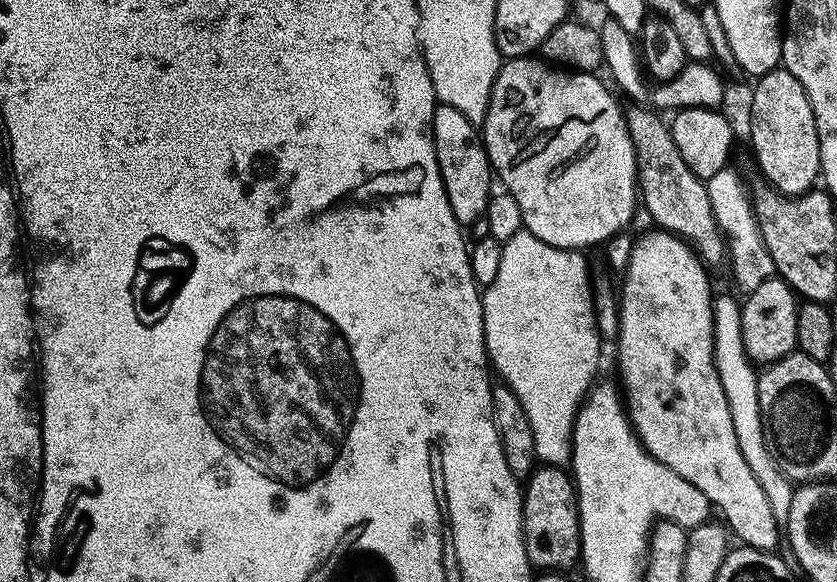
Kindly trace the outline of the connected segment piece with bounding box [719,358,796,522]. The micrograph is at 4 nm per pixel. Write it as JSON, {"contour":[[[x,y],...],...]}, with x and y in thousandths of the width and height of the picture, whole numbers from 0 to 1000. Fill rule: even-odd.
{"contour":[[[889,615],[877,620],[876,625],[861,624],[859,634],[860,655],[865,658],[877,718],[877,739],[882,746],[882,766],[886,766],[886,787],[891,787],[891,801],[901,808],[901,821],[906,821],[910,842],[915,842],[915,856],[920,856],[920,876],[925,876],[925,890],[940,897],[944,890],[944,869],[949,869],[951,838],[937,816],[922,782],[922,771],[918,768],[918,744],[913,741],[913,720],[908,703],[908,662],[906,639],[902,639],[904,634]]]}

